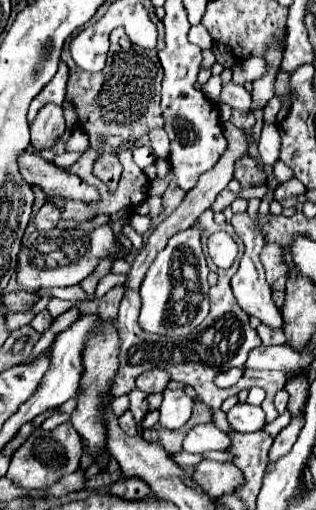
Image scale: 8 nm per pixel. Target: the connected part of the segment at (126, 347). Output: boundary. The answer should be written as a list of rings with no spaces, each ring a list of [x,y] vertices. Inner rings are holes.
[[[237,240],[239,246],[239,254],[230,269],[214,269],[218,273],[218,285],[210,287],[210,313],[206,317],[206,321],[196,329],[196,335],[192,333],[190,337],[158,337],[158,335],[146,335],[140,325],[138,325],[138,309],[140,309],[140,295],[138,293],[126,293],[122,303],[120,303],[120,311],[116,317],[116,325],[118,325],[118,337],[120,337],[120,367],[114,375],[110,393],[112,397],[120,397],[120,395],[128,395],[134,389],[134,381],[140,373],[148,371],[148,369],[164,369],[170,373],[170,377],[174,381],[192,385],[196,389],[196,393],[202,397],[202,401],[208,407],[218,409],[228,397],[238,395],[242,389],[252,389],[252,387],[262,387],[266,391],[266,399],[262,403],[262,409],[266,413],[266,421],[274,421],[278,417],[278,411],[274,407],[274,395],[284,387],[286,375],[282,371],[256,371],[256,369],[246,369],[246,357],[248,351],[254,345],[260,345],[260,337],[258,333],[248,325],[248,315],[238,307],[232,289],[230,289],[230,277],[236,273],[239,267],[240,257],[244,253],[244,245],[242,241]],[[210,327],[214,327],[214,339],[212,343],[202,343],[200,335],[206,333]],[[230,367],[240,367],[244,369],[242,379],[238,381],[238,385],[234,385],[232,389],[218,389],[214,385],[214,375],[220,371],[226,371]]]

